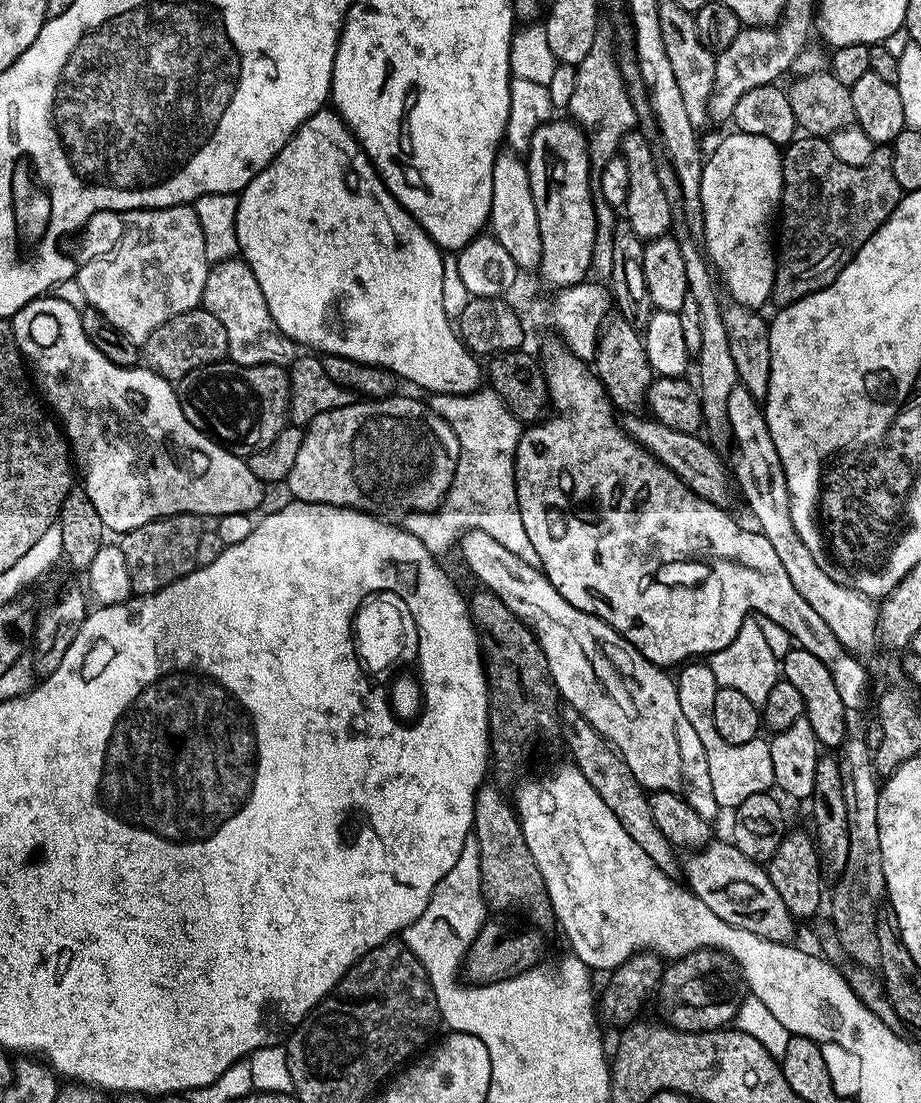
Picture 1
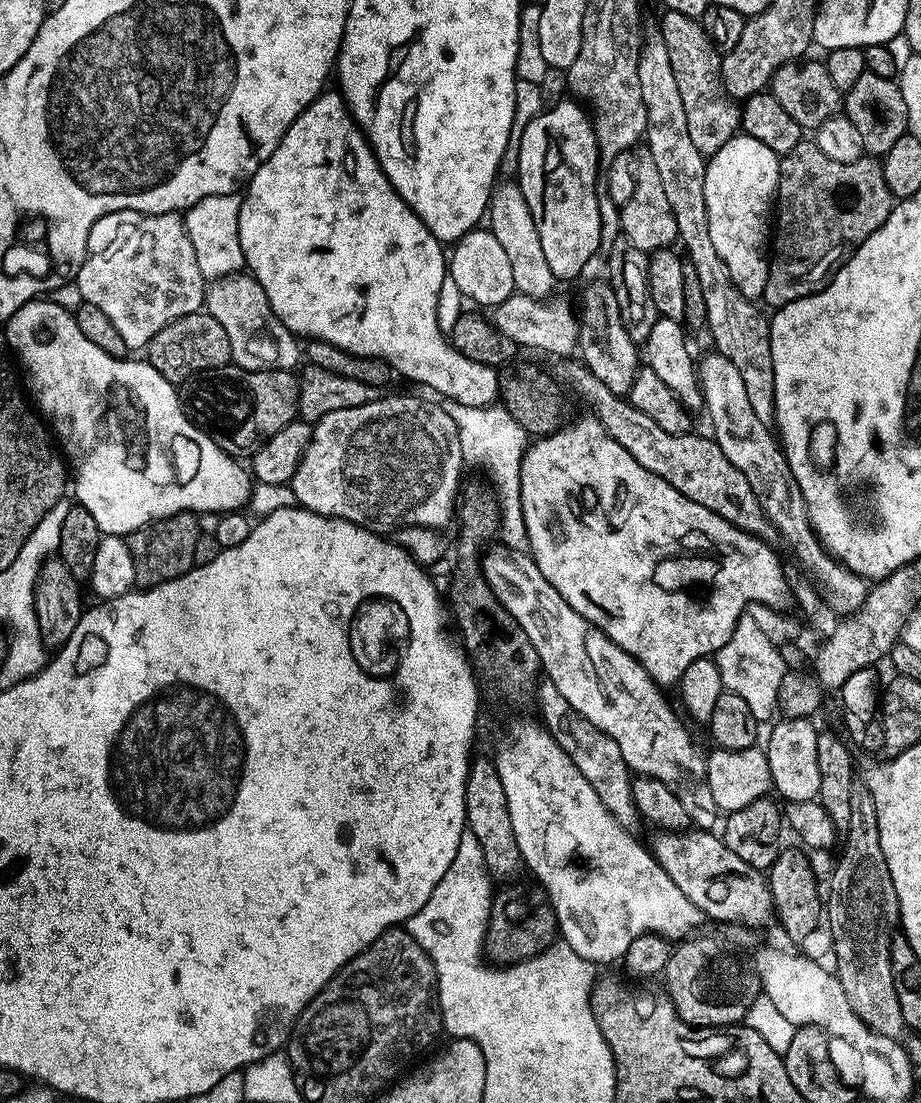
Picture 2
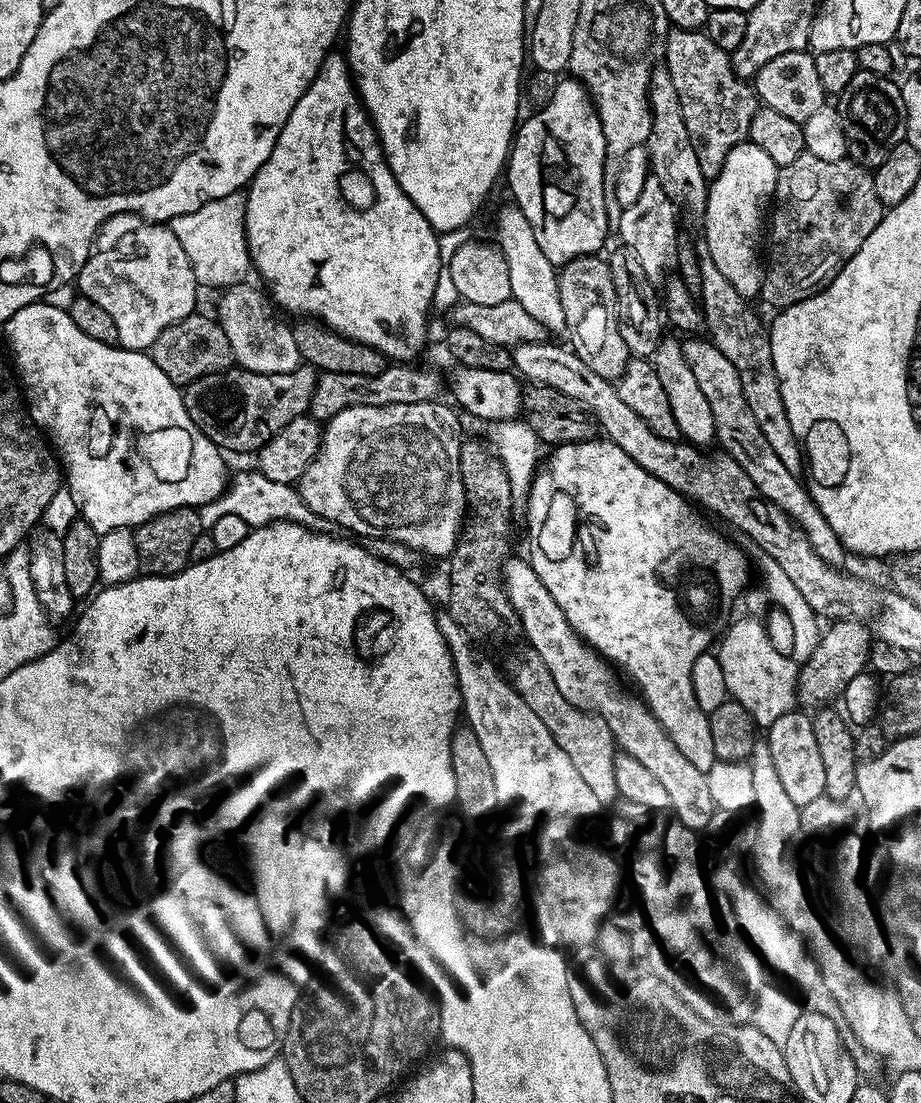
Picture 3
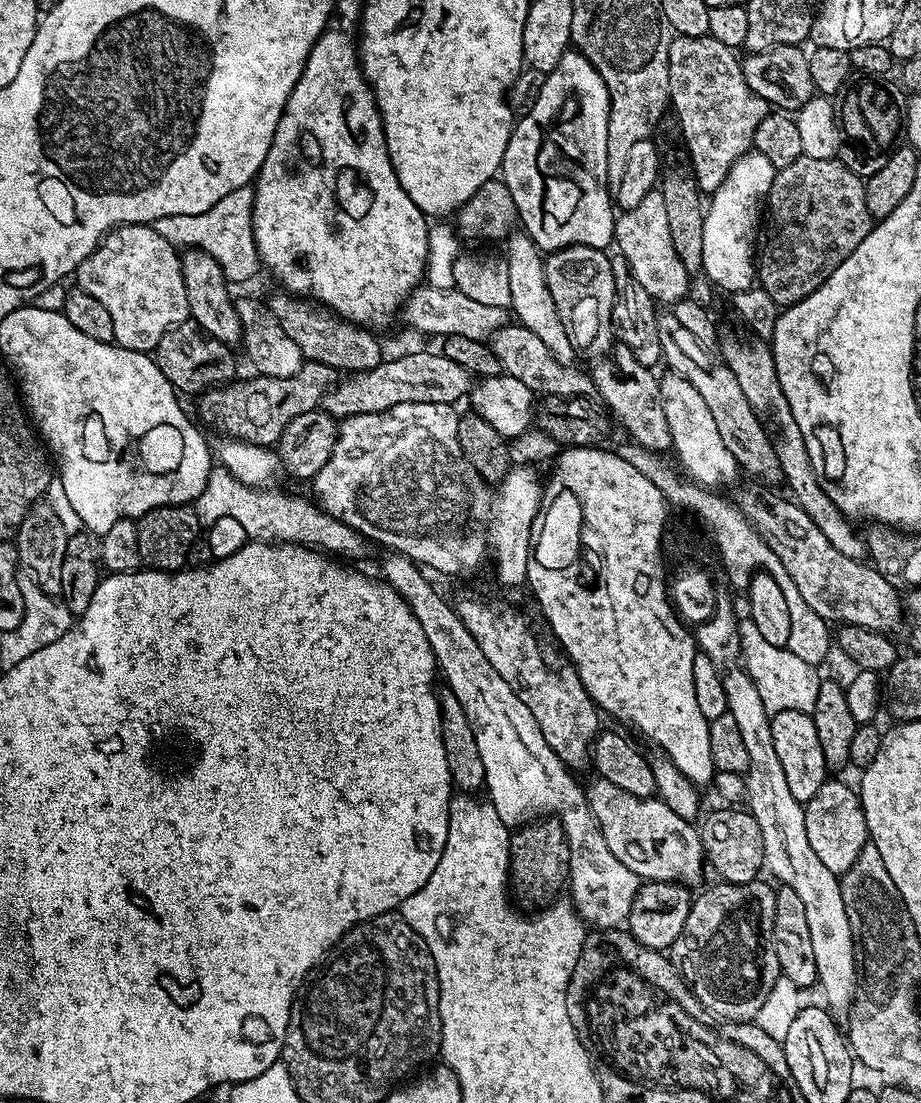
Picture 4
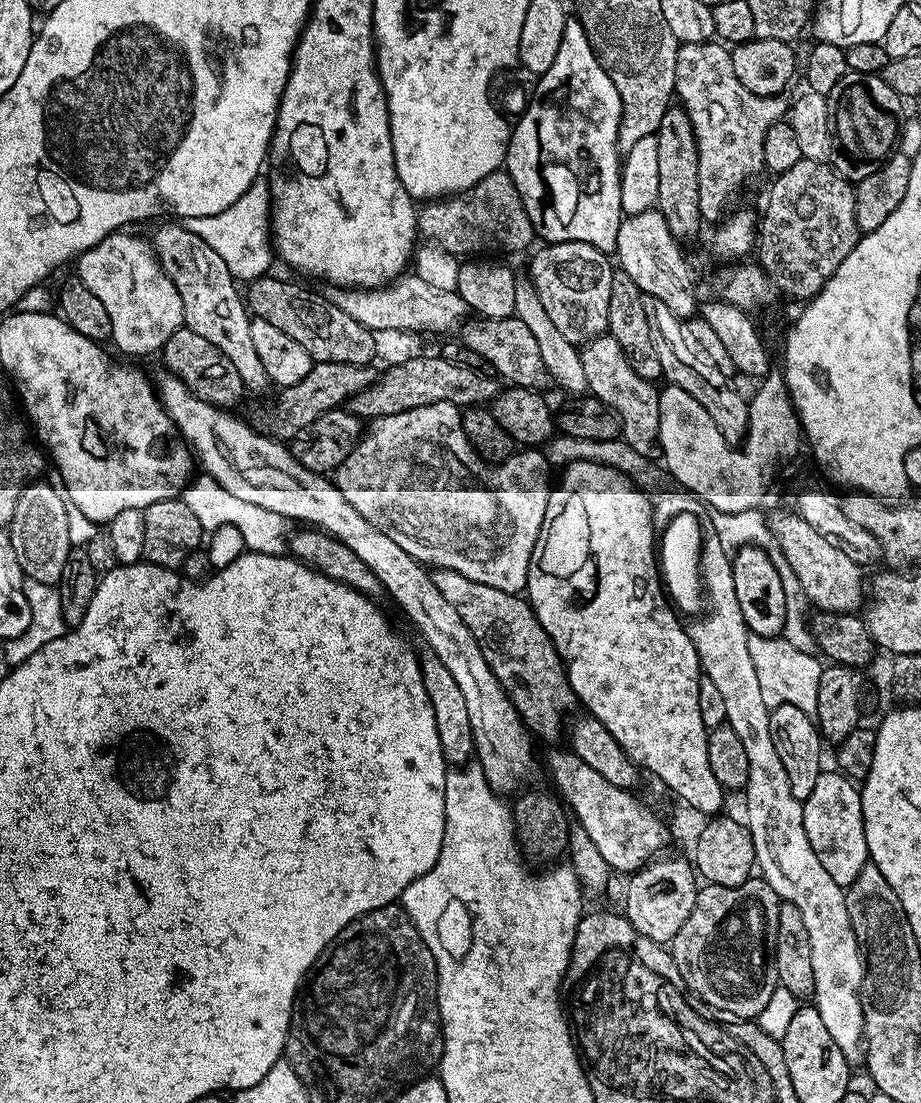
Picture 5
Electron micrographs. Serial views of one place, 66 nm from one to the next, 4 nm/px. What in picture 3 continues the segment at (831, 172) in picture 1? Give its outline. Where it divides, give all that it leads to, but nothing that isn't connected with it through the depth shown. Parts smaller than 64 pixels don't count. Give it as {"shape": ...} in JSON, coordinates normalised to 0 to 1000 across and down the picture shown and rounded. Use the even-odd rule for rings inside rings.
{"shape":[[[874,136],[870,141],[862,143],[862,147],[858,147],[852,152],[846,153],[843,158],[840,188],[836,192],[836,206],[832,210],[832,237],[828,242],[830,252],[824,267],[826,273],[830,272],[834,277],[839,278],[838,280],[846,281],[848,279],[856,279],[858,277],[862,277],[866,273],[874,272],[875,269],[889,265],[891,261],[898,258],[912,247],[914,241],[919,241],[919,238],[923,234],[927,234],[927,230],[934,226],[936,219],[940,219],[940,216],[945,216],[945,212],[949,212],[949,205],[953,205],[953,201],[958,201],[961,191],[962,187],[953,180],[953,172],[949,172],[947,156],[944,153],[936,151],[924,143],[917,143],[910,147],[893,147],[893,143],[884,143],[884,140],[879,140]]]}

